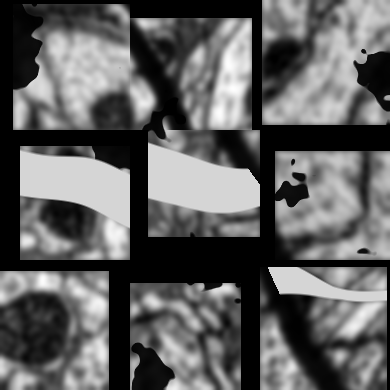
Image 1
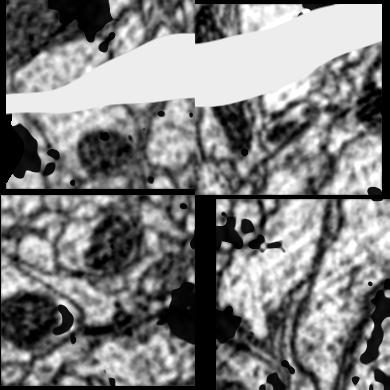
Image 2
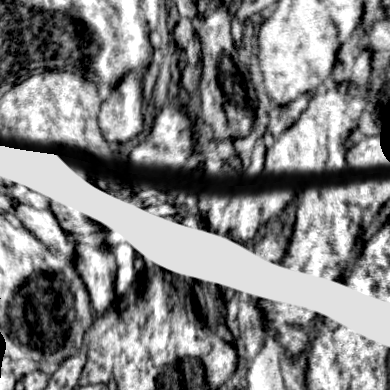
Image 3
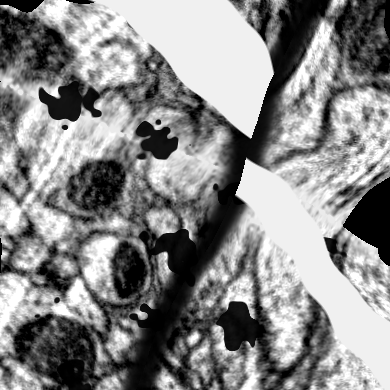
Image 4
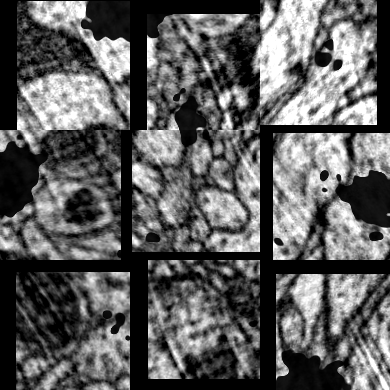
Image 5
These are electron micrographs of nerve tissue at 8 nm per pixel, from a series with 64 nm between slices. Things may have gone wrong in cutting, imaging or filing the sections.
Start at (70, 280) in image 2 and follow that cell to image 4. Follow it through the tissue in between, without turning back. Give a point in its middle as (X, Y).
(119, 341)

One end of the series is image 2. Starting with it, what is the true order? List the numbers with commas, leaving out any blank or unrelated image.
2, 3, 4, 5, 1

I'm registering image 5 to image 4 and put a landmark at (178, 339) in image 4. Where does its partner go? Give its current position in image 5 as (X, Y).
(253, 301)

